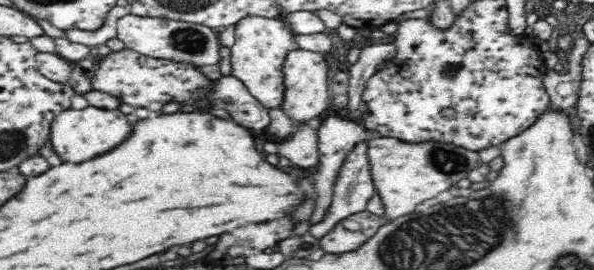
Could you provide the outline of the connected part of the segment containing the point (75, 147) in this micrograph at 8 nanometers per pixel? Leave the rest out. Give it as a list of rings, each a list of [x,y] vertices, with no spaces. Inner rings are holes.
[[[93,106],[84,109],[68,109],[61,112],[49,127],[49,140],[52,149],[69,163],[83,163],[89,159],[95,159],[97,155],[103,155],[105,151],[111,151],[117,147],[117,143],[123,143],[131,135],[131,123],[127,121],[127,115],[121,111],[109,111],[108,108]]]

